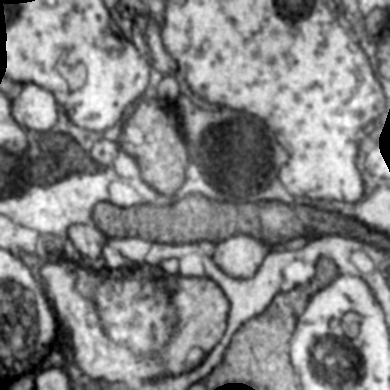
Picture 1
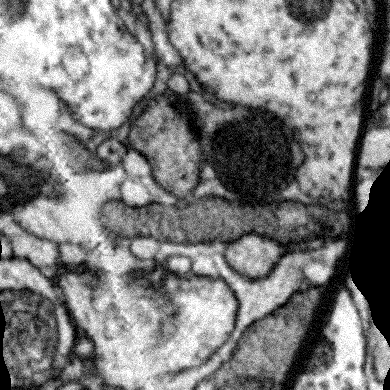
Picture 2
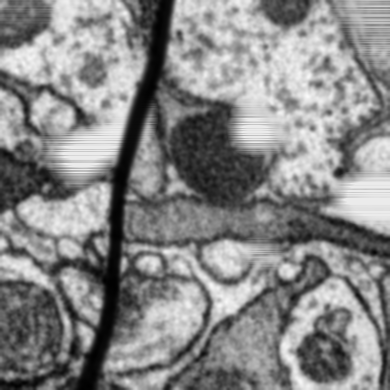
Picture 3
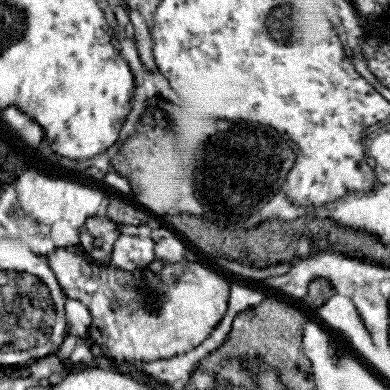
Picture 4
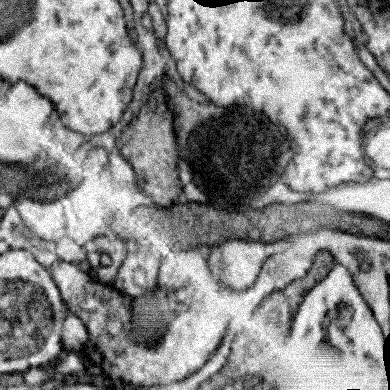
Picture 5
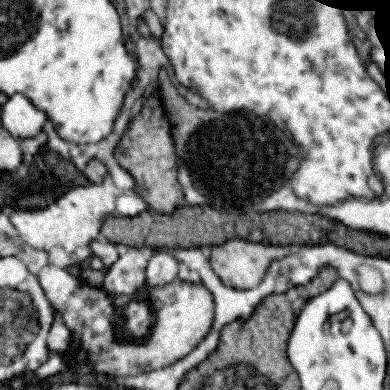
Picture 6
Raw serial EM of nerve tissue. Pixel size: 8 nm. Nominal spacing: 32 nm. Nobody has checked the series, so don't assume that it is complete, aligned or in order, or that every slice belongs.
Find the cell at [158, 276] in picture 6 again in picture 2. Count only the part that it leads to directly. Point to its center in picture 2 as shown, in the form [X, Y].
[180, 267]

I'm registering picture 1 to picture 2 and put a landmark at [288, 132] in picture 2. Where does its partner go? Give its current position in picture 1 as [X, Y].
[272, 133]

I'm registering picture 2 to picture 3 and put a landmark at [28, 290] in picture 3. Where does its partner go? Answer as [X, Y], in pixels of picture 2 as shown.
[30, 296]

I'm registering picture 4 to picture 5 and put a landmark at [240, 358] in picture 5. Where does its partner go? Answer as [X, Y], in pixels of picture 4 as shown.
[239, 335]

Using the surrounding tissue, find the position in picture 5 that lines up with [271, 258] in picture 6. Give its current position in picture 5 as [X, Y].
[268, 256]

